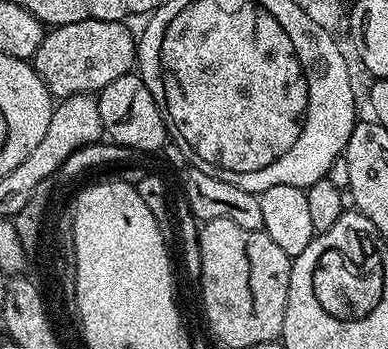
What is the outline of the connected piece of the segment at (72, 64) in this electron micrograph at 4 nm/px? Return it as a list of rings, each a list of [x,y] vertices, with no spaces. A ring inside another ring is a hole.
[[[85,19],[68,25],[51,26],[43,34],[40,49],[32,60],[36,73],[55,100],[69,95],[88,95],[104,90],[116,77],[131,74],[136,67],[136,35],[122,21]]]

